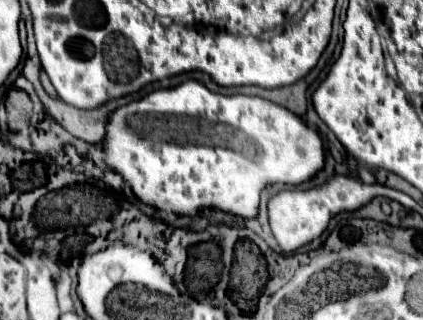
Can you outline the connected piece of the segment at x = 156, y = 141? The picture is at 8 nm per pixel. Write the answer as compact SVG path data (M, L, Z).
M185 81L183 85L175 87L175 89L157 89L157 91L151 91L149 95L145 95L143 99L139 101L133 101L121 109L117 109L111 119L109 119L109 125L107 125L107 141L103 141L103 149L105 149L105 163L123 175L123 179L131 185L131 189L135 191L135 195L157 207L157 209L165 209L165 211L171 211L171 213L177 213L177 215L195 215L197 209L203 209L203 207L217 207L217 209L223 209L223 211L229 211L233 215L241 215L241 217L255 217L257 215L257 205L259 205L259 193L265 185L269 183L289 183L289 185L299 185L307 179L311 179L321 167L323 167L323 145L321 145L321 137L313 131L313 129L307 129L305 123L293 115L289 109L285 107L279 107L271 101L265 101L261 97L247 97L247 95L215 95L211 93L205 85L197 83L197 81Z

